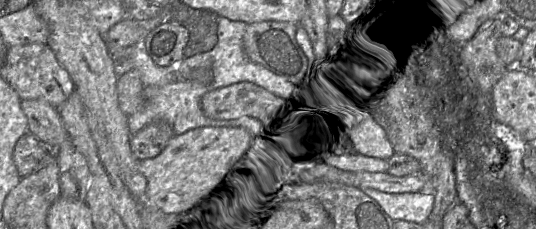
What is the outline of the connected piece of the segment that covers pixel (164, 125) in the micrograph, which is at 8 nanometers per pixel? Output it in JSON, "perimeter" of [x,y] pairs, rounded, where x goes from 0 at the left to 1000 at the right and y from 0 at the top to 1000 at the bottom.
{"perimeter":[[[289,528],[246,590],[244,655],[256,703],[295,686],[326,594],[325,572],[310,528]]]}

